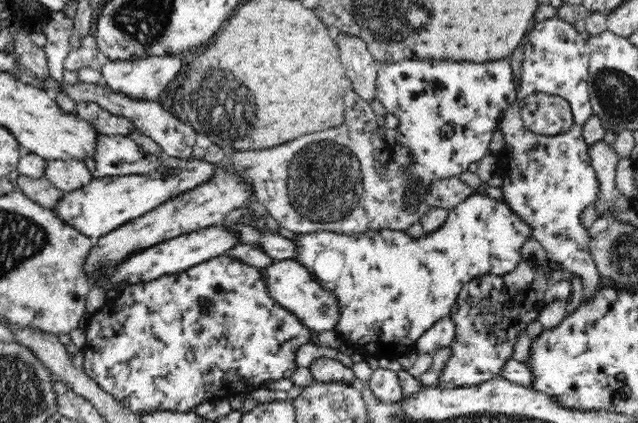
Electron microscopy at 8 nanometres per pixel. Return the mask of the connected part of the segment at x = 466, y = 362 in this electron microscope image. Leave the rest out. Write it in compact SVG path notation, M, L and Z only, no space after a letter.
M520 260L506 275L480 275L462 286L449 317L456 331L449 345L451 355L439 376L439 385L448 389L472 387L500 378L506 361L514 355L517 335L526 332L530 321L552 301L572 298L572 278L568 270L554 270L547 264L536 266L532 260Z

